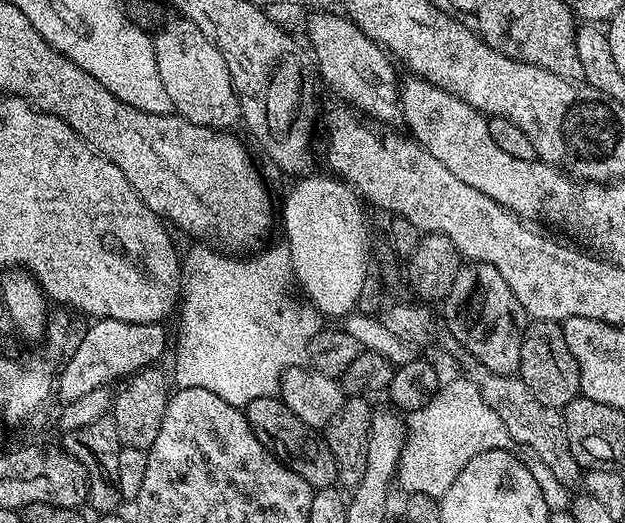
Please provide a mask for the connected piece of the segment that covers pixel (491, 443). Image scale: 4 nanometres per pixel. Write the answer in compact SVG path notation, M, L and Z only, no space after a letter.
M459 377L453 383L445 382L440 392L422 409L411 412L406 419L404 449L400 454L400 468L395 482L404 493L426 493L426 497L443 499L446 489L454 485L458 473L487 451L509 451L528 464L534 458L529 447L523 447L502 425L502 417L482 401L482 393L467 377Z

